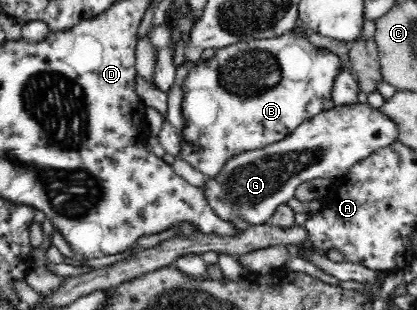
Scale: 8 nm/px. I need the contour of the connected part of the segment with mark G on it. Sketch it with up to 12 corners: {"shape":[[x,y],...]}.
{"shape":[[368,103],[336,106],[230,158],[212,211],[264,224],[302,182],[400,142]]}

